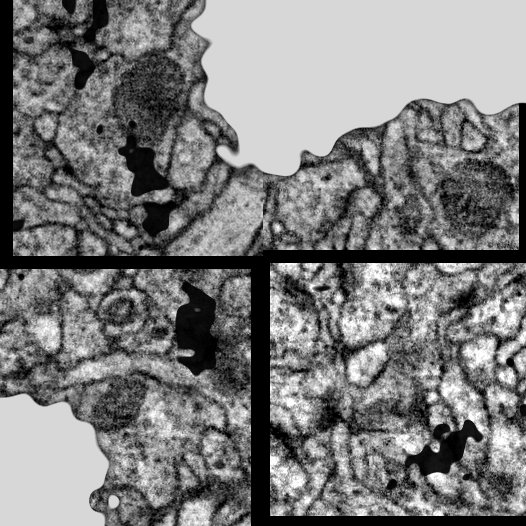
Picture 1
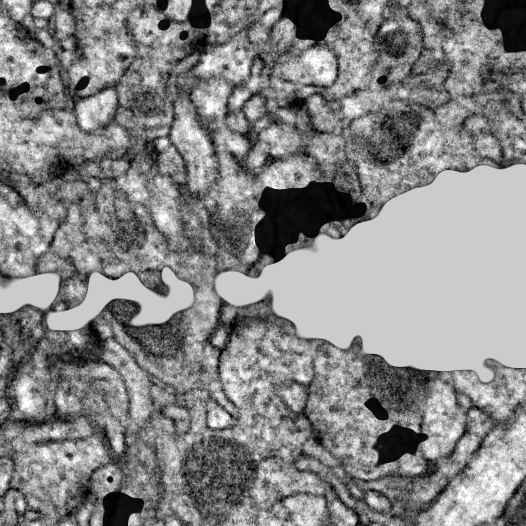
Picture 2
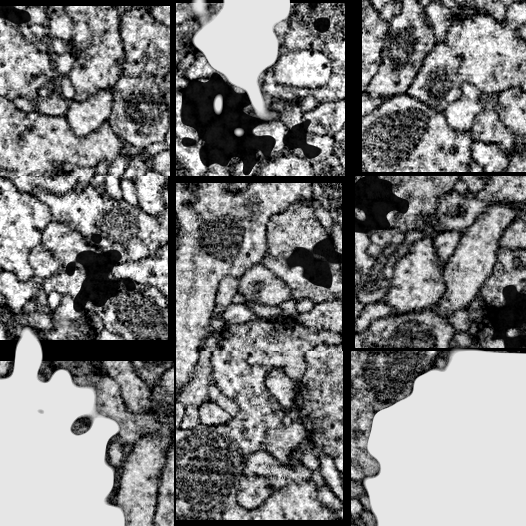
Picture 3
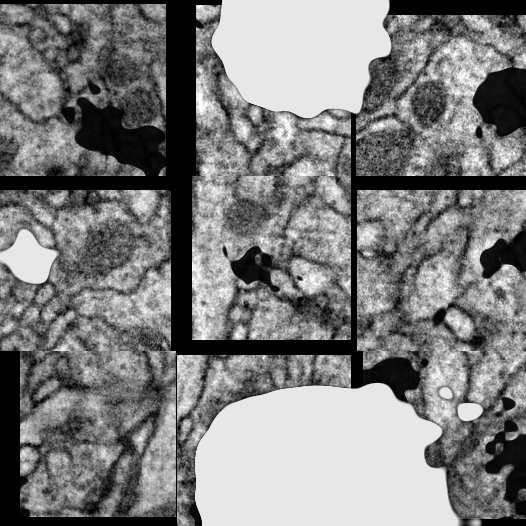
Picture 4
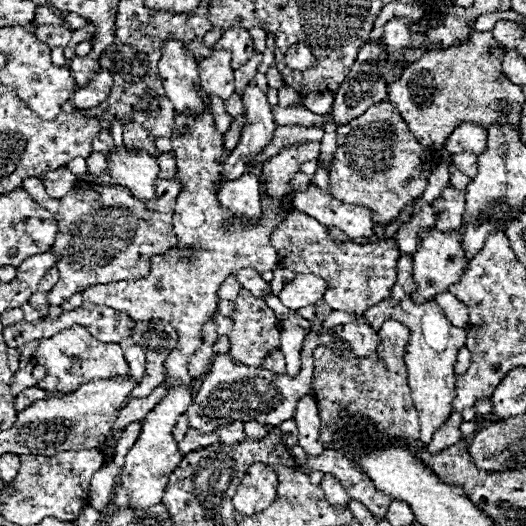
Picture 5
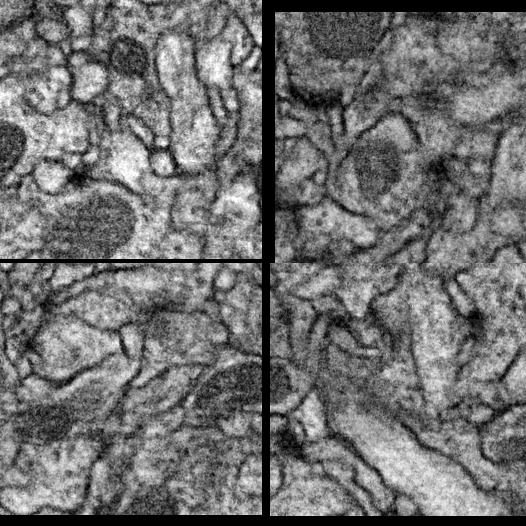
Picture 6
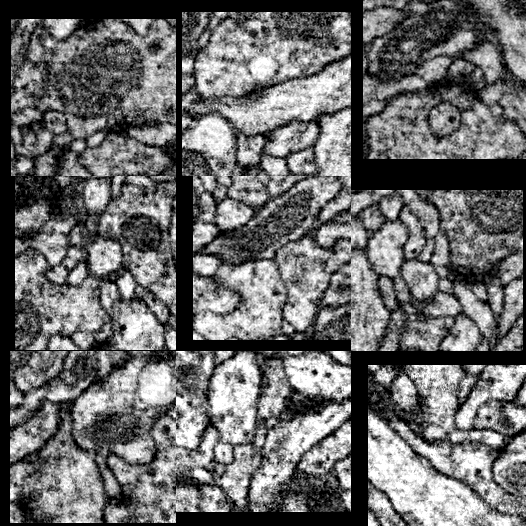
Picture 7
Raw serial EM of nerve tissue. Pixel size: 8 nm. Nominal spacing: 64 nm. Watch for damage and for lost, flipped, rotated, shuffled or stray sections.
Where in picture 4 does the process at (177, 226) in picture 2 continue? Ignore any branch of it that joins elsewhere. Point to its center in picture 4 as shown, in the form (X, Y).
(142, 195)

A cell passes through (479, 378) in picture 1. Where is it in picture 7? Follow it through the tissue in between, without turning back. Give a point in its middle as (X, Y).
(386, 252)

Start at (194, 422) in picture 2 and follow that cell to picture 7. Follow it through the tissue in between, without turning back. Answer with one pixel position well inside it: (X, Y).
(348, 283)

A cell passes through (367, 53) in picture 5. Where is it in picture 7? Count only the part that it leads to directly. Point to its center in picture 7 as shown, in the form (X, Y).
(517, 298)

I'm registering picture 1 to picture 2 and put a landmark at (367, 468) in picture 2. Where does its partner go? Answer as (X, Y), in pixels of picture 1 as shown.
(116, 197)

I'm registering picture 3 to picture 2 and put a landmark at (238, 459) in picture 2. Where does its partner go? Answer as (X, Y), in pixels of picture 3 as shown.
(230, 452)

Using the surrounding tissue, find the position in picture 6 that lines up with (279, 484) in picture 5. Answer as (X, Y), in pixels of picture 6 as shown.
(286, 473)

